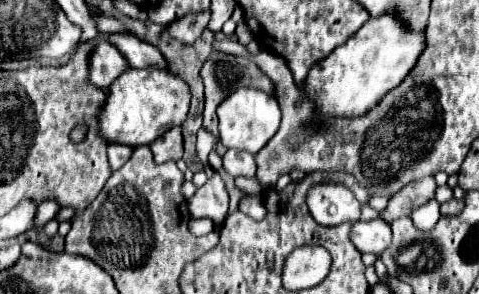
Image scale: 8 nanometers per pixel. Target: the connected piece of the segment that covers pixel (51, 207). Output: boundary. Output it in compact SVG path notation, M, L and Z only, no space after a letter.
M43 201L41 205L37 205L37 213L35 213L35 227L43 227L47 221L51 221L55 217L55 213L59 211L59 205L55 201Z

